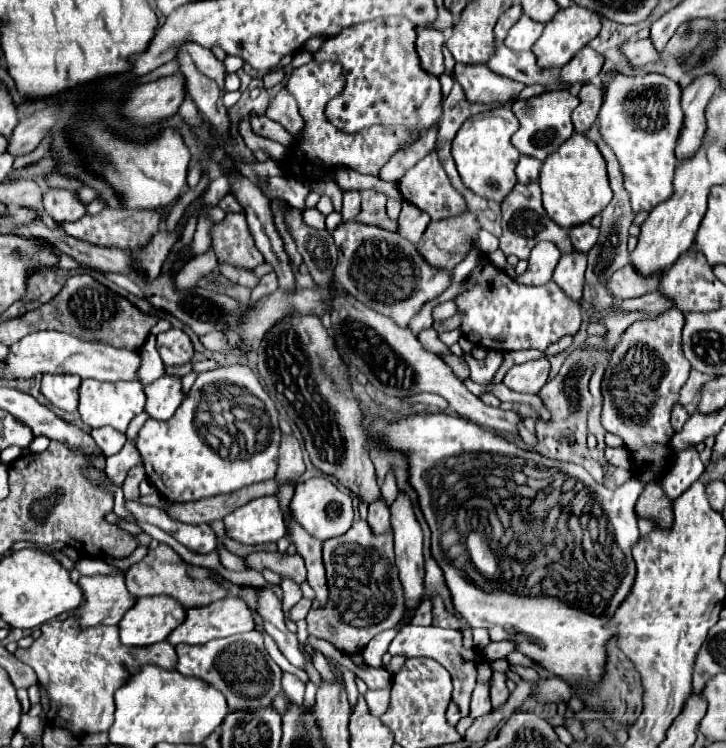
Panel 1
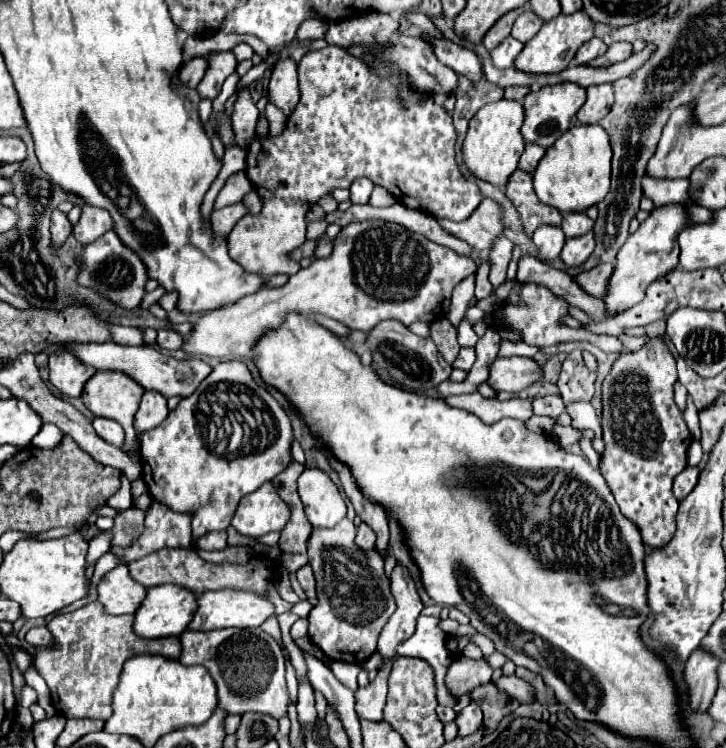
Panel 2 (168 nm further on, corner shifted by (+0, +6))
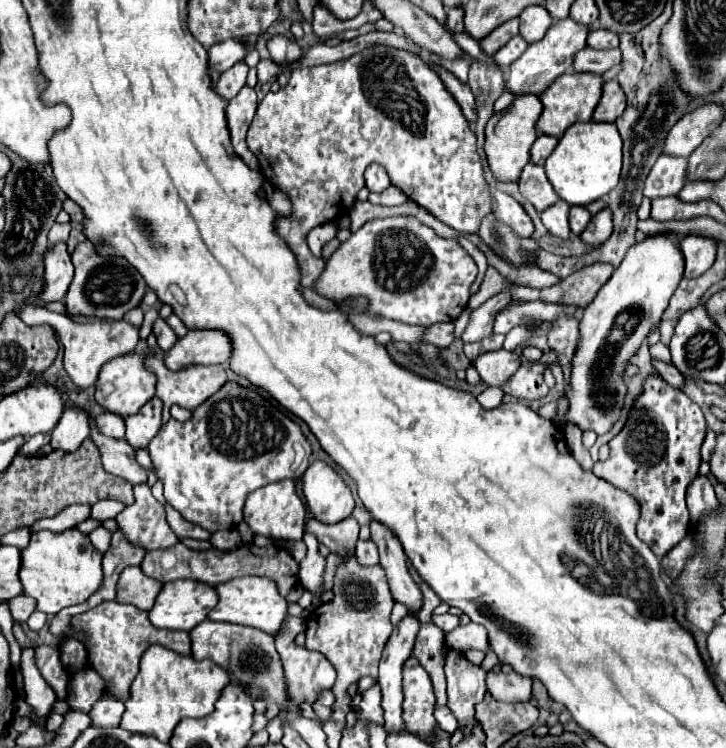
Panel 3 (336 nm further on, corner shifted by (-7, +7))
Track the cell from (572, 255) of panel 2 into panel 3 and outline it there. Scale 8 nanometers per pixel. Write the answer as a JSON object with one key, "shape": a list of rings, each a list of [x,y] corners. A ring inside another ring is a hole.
{"shape":[[[603,208],[599,214],[595,214],[589,222],[589,226],[583,230],[579,236],[585,244],[591,244],[591,248],[601,246],[613,232],[613,222],[611,222],[611,212]]]}

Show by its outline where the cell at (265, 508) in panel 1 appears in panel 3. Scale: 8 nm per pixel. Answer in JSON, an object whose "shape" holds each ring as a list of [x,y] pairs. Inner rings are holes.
{"shape":[[[283,480],[267,484],[247,496],[245,508],[245,522],[255,534],[273,536],[277,540],[301,540],[303,538],[303,524],[305,524],[305,508],[295,494],[295,482]]]}

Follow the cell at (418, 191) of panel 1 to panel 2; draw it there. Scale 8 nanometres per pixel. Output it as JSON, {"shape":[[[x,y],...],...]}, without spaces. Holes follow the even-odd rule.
{"shape":[[[328,45],[326,49],[322,51],[308,51],[302,61],[298,63],[298,87],[300,87],[300,101],[298,105],[294,107],[294,111],[288,115],[286,119],[286,127],[284,131],[278,135],[278,137],[252,137],[252,141],[248,143],[248,165],[246,165],[246,175],[248,179],[252,181],[256,193],[260,195],[262,199],[262,211],[258,215],[248,215],[248,217],[242,217],[234,229],[230,231],[228,235],[228,249],[230,249],[230,257],[234,261],[238,261],[244,269],[248,271],[254,271],[254,273],[260,273],[264,277],[272,277],[272,275],[278,275],[278,273],[286,273],[286,275],[294,275],[300,271],[300,263],[292,259],[292,251],[298,249],[304,241],[306,241],[306,213],[310,211],[310,207],[314,207],[318,203],[318,199],[322,195],[328,195],[330,191],[334,189],[348,189],[352,185],[352,181],[356,177],[368,177],[372,179],[376,185],[384,187],[388,193],[392,193],[396,197],[398,203],[410,207],[410,209],[416,209],[416,211],[422,211],[422,213],[428,213],[436,219],[450,219],[450,221],[464,221],[472,215],[472,211],[480,205],[482,201],[482,195],[480,195],[480,189],[474,181],[466,179],[460,169],[458,169],[458,163],[456,163],[456,151],[454,151],[454,145],[456,145],[456,129],[454,129],[454,123],[452,123],[452,115],[434,101],[432,95],[426,95],[426,93],[418,93],[414,91],[408,83],[400,81],[396,75],[390,75],[390,77],[380,77],[376,73],[376,69],[372,69],[370,65],[366,65],[362,59],[356,59],[352,57],[350,53],[346,53],[344,49],[340,47],[332,47]]]}

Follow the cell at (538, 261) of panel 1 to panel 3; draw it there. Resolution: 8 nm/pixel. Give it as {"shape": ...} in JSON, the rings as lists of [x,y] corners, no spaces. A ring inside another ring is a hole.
{"shape":[[[559,200],[559,204],[553,204],[551,208],[547,208],[543,214],[541,214],[541,220],[545,224],[545,228],[557,236],[557,238],[571,238],[571,230],[569,230],[569,204]]]}

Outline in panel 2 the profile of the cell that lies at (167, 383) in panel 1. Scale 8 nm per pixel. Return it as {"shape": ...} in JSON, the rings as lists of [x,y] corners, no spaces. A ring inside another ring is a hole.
{"shape":[[[146,391],[140,407],[134,415],[134,429],[136,435],[142,435],[150,429],[154,429],[156,425],[160,425],[168,415],[168,407],[166,407],[166,399],[160,397],[160,393],[156,391]]]}

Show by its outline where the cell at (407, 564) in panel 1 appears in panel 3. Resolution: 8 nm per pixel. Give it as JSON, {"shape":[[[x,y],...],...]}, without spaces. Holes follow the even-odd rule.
{"shape":[[[417,614],[407,616],[393,628],[383,656],[379,664],[379,676],[377,682],[383,692],[383,710],[385,710],[385,730],[403,730],[403,720],[401,720],[401,702],[403,702],[403,692],[401,692],[401,668],[403,662],[411,656],[415,636],[419,632],[419,620]]]}

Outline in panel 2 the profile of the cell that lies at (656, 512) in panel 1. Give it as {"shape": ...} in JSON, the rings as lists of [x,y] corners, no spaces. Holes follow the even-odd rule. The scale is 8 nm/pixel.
{"shape":[[[650,339],[650,343],[634,353],[624,353],[614,365],[606,381],[602,383],[602,433],[604,433],[604,453],[600,455],[600,467],[598,471],[606,479],[616,503],[620,505],[620,511],[626,519],[630,519],[642,535],[644,545],[652,549],[664,547],[674,531],[676,531],[676,513],[678,513],[678,501],[672,493],[672,481],[674,477],[686,467],[686,453],[688,441],[692,441],[692,435],[686,427],[686,421],[682,417],[682,411],[674,403],[672,385],[678,379],[676,361],[666,349],[662,339]]]}

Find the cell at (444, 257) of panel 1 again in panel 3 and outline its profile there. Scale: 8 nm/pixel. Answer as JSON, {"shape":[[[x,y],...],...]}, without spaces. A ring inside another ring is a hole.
{"shape":[[[497,190],[493,192],[493,198],[495,198],[495,208],[493,208],[495,218],[501,224],[511,226],[517,236],[529,238],[533,234],[533,222],[525,214],[525,210],[521,208],[521,204],[517,200],[513,200],[509,194],[497,192]]]}

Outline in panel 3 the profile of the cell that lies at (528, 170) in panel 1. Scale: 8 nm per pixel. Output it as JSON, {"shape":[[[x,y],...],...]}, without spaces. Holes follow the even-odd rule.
{"shape":[[[539,134],[533,148],[531,148],[531,162],[535,164],[545,164],[545,160],[549,158],[549,154],[555,150],[557,146],[557,140],[551,138],[551,136],[545,136],[545,134]]]}

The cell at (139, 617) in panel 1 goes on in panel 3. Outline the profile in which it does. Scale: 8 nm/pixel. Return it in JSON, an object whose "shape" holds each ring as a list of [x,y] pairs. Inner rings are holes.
{"shape":[[[177,580],[163,584],[149,620],[155,628],[189,632],[203,622],[217,604],[215,588],[195,580]]]}

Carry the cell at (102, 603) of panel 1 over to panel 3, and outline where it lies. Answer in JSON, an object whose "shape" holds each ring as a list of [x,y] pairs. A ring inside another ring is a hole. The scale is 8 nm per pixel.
{"shape":[[[129,566],[119,576],[117,602],[135,604],[139,610],[151,610],[161,586],[161,582],[145,576],[139,566]]]}

